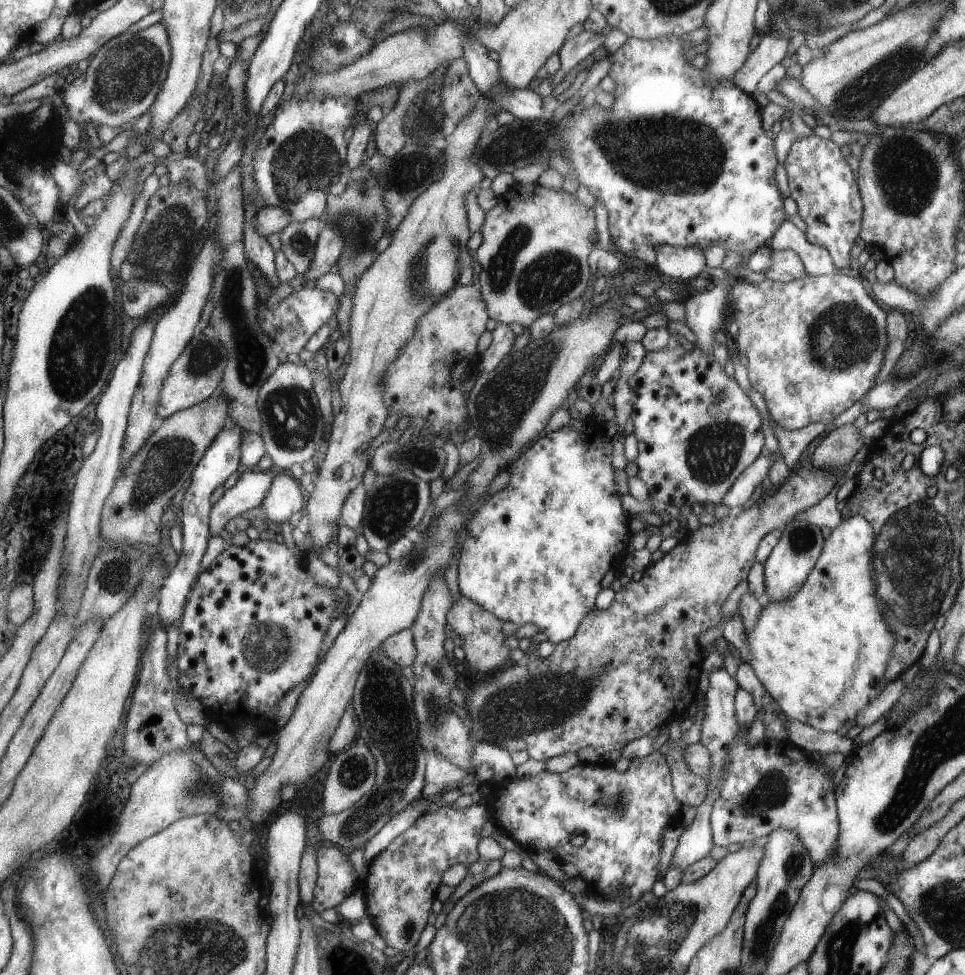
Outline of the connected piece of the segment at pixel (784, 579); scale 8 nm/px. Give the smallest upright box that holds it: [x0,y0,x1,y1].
[762,520,825,602]

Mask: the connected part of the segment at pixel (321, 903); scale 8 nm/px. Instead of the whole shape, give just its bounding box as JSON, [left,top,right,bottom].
[310,843,355,913]

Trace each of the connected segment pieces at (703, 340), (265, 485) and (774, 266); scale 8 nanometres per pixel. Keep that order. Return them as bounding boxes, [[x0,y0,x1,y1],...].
[[683,272,730,353],[208,470,274,536],[762,249,806,283]]

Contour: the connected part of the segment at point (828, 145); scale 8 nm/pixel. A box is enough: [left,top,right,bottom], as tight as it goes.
[783,135,863,270]

